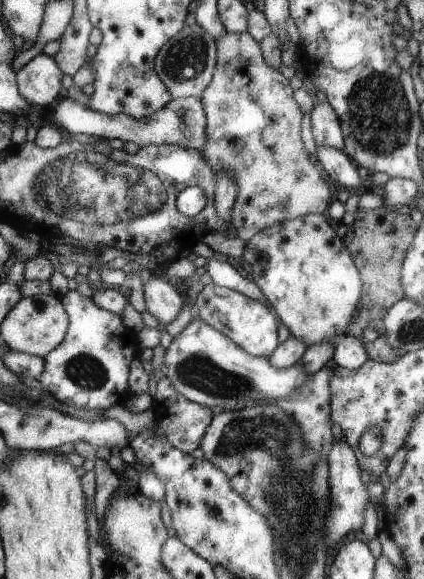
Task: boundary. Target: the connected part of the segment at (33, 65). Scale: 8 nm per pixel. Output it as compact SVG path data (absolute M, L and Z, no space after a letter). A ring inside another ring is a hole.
M43 52L32 58L26 65L24 65L18 73L18 87L26 96L27 101L32 103L33 107L39 111L46 111L47 105L51 103L51 99L55 101L59 97L59 91L64 89L61 87L61 67L57 67L58 61L49 55L44 55Z

